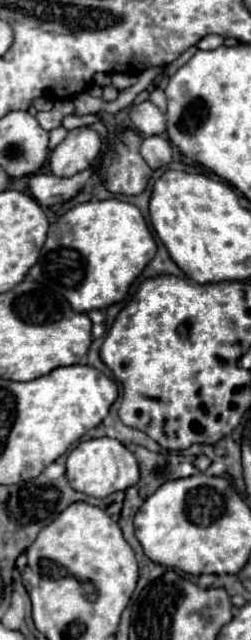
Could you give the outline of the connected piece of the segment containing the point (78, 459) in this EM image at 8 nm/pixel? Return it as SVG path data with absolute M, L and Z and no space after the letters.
M95 438L81 442L77 448L73 448L67 456L67 478L69 484L83 494L105 498L113 492L127 490L139 482L139 466L135 456L113 438Z

